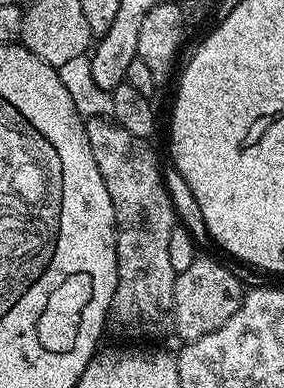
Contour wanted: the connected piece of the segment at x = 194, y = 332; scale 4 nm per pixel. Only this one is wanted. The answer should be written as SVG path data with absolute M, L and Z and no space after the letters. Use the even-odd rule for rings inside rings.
M196 256L190 267L181 271L175 279L175 290L173 291L173 307L175 308L175 332L176 338L180 337L180 342L186 343L201 339L201 335L209 335L211 331L217 331L225 323L229 323L231 316L241 307L245 285L242 285L225 266L219 261L214 261L211 257Z

